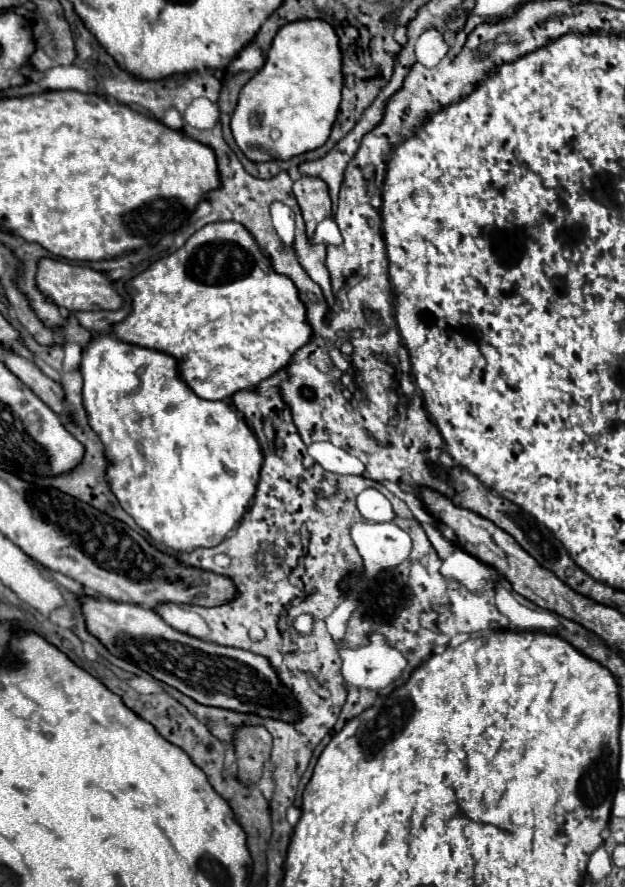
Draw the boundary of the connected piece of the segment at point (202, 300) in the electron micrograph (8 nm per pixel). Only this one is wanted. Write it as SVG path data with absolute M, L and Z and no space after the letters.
M234 221L210 223L210 225L202 227L178 251L174 251L172 255L168 255L164 259L154 261L148 269L144 269L142 273L138 273L130 281L126 281L126 291L128 291L128 295L132 299L132 311L124 321L112 325L114 335L120 341L140 345L140 347L148 347L148 349L156 349L156 351L162 351L162 353L174 357L176 363L178 363L180 379L202 399L226 399L226 397L232 397L236 391L254 389L260 381L264 381L264 379L272 377L276 371L284 369L288 365L290 357L294 355L294 351L304 347L310 341L310 335L312 335L312 327L306 321L306 307L298 299L298 291L296 291L294 283L288 277L278 275L278 273L272 271L270 259L260 251L260 247L254 241L254 237L246 231L246 227L242 227L240 223L234 223Z

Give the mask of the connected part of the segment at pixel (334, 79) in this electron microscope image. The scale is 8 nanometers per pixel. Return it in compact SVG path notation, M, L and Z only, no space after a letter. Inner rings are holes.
M320 19L282 27L266 55L264 67L242 87L232 115L236 145L252 163L288 161L326 143L336 121L342 91L342 53L336 31Z

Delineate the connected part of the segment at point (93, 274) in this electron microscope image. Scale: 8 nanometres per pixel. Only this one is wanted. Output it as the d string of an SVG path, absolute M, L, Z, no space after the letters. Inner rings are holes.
M54 257L40 259L36 271L36 287L46 297L46 301L52 301L58 307L66 307L72 313L94 311L96 307L110 309L110 311L122 307L122 297L114 291L112 281L104 273L98 273L90 267L74 267L64 259L54 259Z

